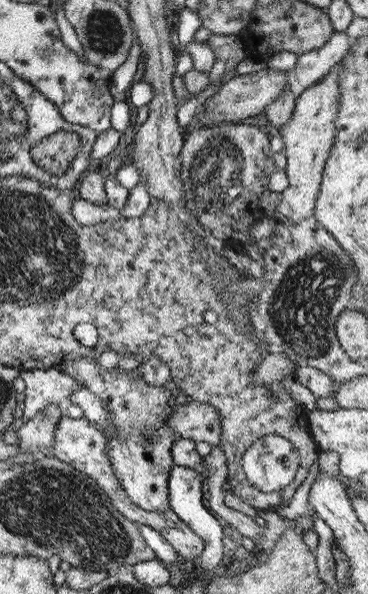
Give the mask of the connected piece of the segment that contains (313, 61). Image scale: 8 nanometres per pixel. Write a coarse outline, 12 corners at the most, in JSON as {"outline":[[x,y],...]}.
{"outline":[[333,32],[325,45],[297,55],[304,88],[348,52],[351,39]]}

